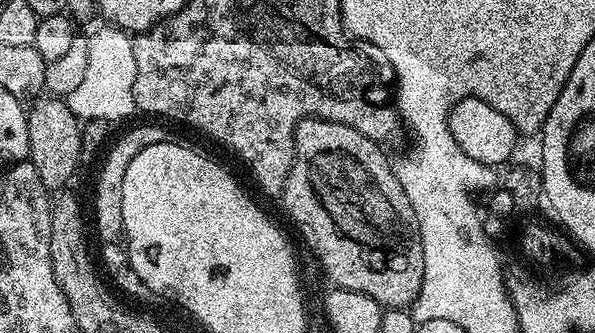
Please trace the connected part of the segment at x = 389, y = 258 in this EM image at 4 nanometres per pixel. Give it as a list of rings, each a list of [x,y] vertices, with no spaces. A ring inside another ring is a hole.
[[[306,117],[295,128],[295,158],[285,179],[281,202],[308,247],[315,252],[332,286],[361,291],[361,295],[369,295],[378,305],[401,309],[410,307],[421,291],[423,248],[409,195],[405,195],[383,149],[380,142],[361,135],[361,131],[345,123]]]

